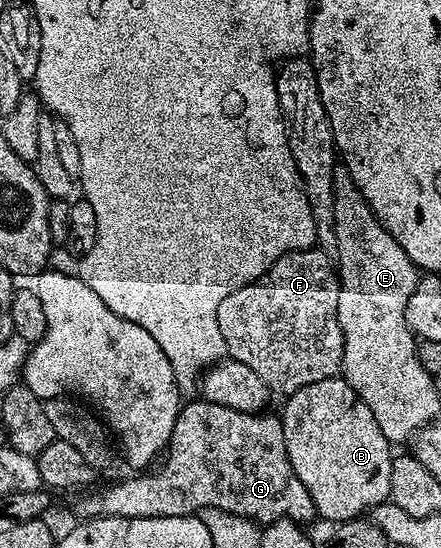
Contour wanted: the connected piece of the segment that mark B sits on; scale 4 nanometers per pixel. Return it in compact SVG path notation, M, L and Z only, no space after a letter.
M344 377L307 384L307 388L299 388L284 402L285 411L280 411L279 417L287 456L295 476L311 492L322 519L325 517L330 524L351 521L389 498L394 451L379 424L375 424L371 408L363 404Z

